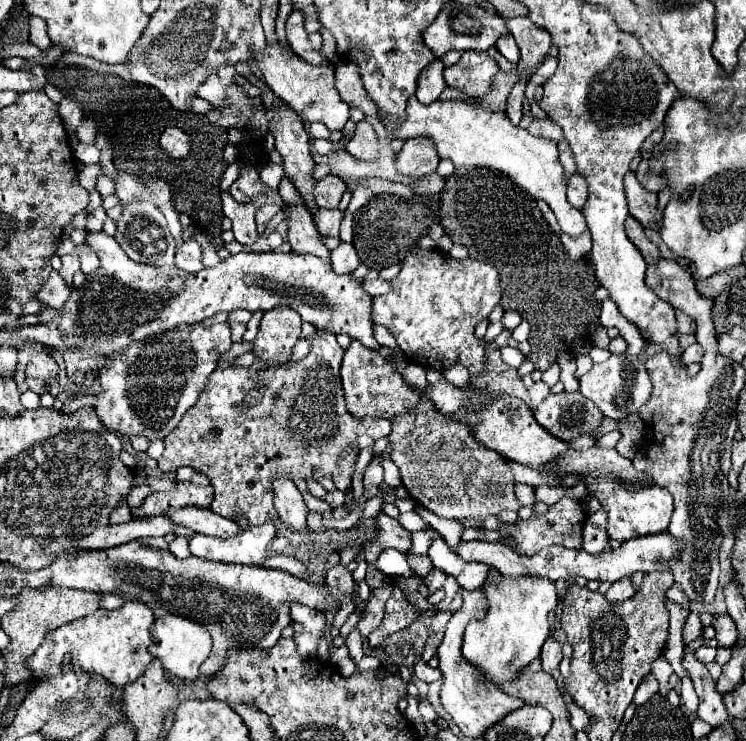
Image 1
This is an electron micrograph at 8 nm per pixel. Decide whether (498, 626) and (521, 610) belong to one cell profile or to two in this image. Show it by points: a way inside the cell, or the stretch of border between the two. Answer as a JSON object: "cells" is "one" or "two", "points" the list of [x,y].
{"cells":"one","points":[[513,613]]}

